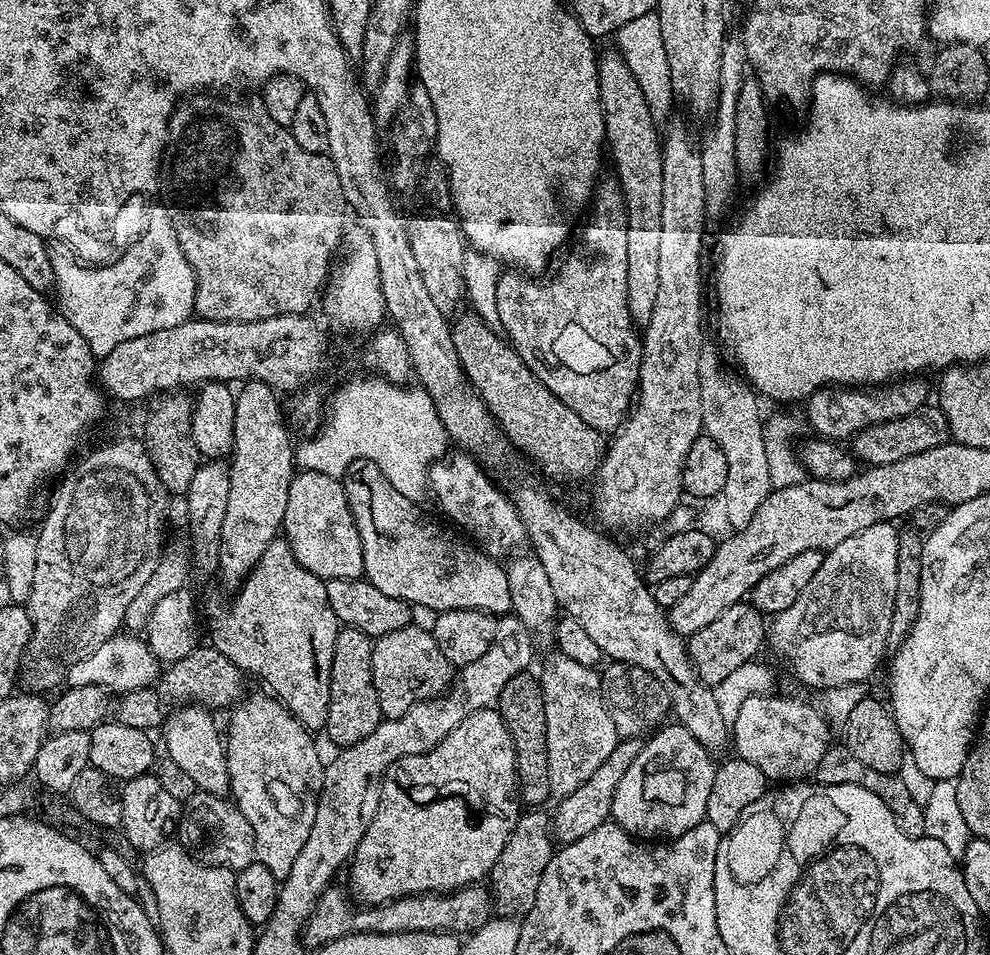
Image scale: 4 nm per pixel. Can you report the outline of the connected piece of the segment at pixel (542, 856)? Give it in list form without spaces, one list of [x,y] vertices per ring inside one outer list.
[[[544,810],[525,811],[523,815],[521,815],[520,821],[518,821],[517,824],[514,826],[514,830],[510,834],[510,838],[506,842],[506,846],[502,846],[502,854],[498,854],[498,862],[494,865],[494,867],[492,867],[488,875],[489,881],[492,880],[494,882],[494,886],[492,885],[492,897],[495,909],[501,917],[518,918],[527,915],[527,912],[529,912],[530,909],[533,908],[534,898],[537,896],[538,884],[539,882],[541,882],[542,874],[546,870],[546,866],[549,862],[552,861],[554,855],[554,847],[552,848],[552,844],[554,845],[554,833],[552,830],[552,821],[550,819],[549,813],[547,811],[544,813]]]

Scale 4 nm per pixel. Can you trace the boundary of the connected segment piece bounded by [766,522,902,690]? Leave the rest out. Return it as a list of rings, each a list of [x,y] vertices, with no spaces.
[[[881,522],[846,538],[838,546],[827,549],[818,574],[810,580],[806,590],[786,610],[775,613],[766,628],[766,640],[772,648],[796,671],[796,676],[812,688],[827,690],[843,684],[858,684],[861,676],[872,668],[868,646],[860,646],[868,636],[868,628],[878,620],[884,620],[892,608],[894,593],[894,548],[902,542],[891,523]]]

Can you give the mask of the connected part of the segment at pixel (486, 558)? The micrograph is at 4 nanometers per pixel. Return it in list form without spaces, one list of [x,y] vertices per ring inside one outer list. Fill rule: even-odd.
[[[374,465],[374,476],[384,476],[382,482],[376,484],[376,486],[380,486],[380,490],[374,490],[374,496],[372,496],[374,498],[372,500],[374,530],[370,530],[370,524],[366,520],[364,533],[360,535],[364,551],[364,576],[371,584],[378,586],[378,590],[382,590],[382,594],[390,594],[390,598],[404,600],[410,605],[430,606],[438,614],[455,608],[478,608],[481,612],[493,614],[512,612],[510,582],[505,565],[499,559],[489,556],[487,552],[467,539],[464,541],[459,540],[456,536],[451,536],[438,521],[423,516],[419,506],[389,479],[381,465]],[[385,482],[386,486],[390,486],[390,510],[386,506],[388,498],[384,498]]]

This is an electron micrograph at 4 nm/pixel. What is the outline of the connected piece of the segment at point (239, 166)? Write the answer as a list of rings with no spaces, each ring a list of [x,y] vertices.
[[[188,94],[176,105],[172,117],[168,120],[168,143],[164,145],[164,159],[160,169],[162,196],[166,201],[167,211],[169,213],[172,211],[170,226],[174,234],[178,234],[178,246],[182,246],[182,254],[190,270],[194,270],[195,315],[202,320],[223,320],[225,324],[249,324],[255,320],[265,320],[275,316],[307,313],[308,303],[315,298],[320,283],[322,288],[329,275],[328,263],[332,260],[332,251],[339,246],[340,239],[344,236],[346,205],[342,194],[342,182],[338,182],[338,170],[334,170],[331,156],[323,152],[302,150],[302,146],[294,142],[291,127],[274,122],[274,118],[270,118],[266,106],[259,99],[223,100],[220,96],[223,95]]]

